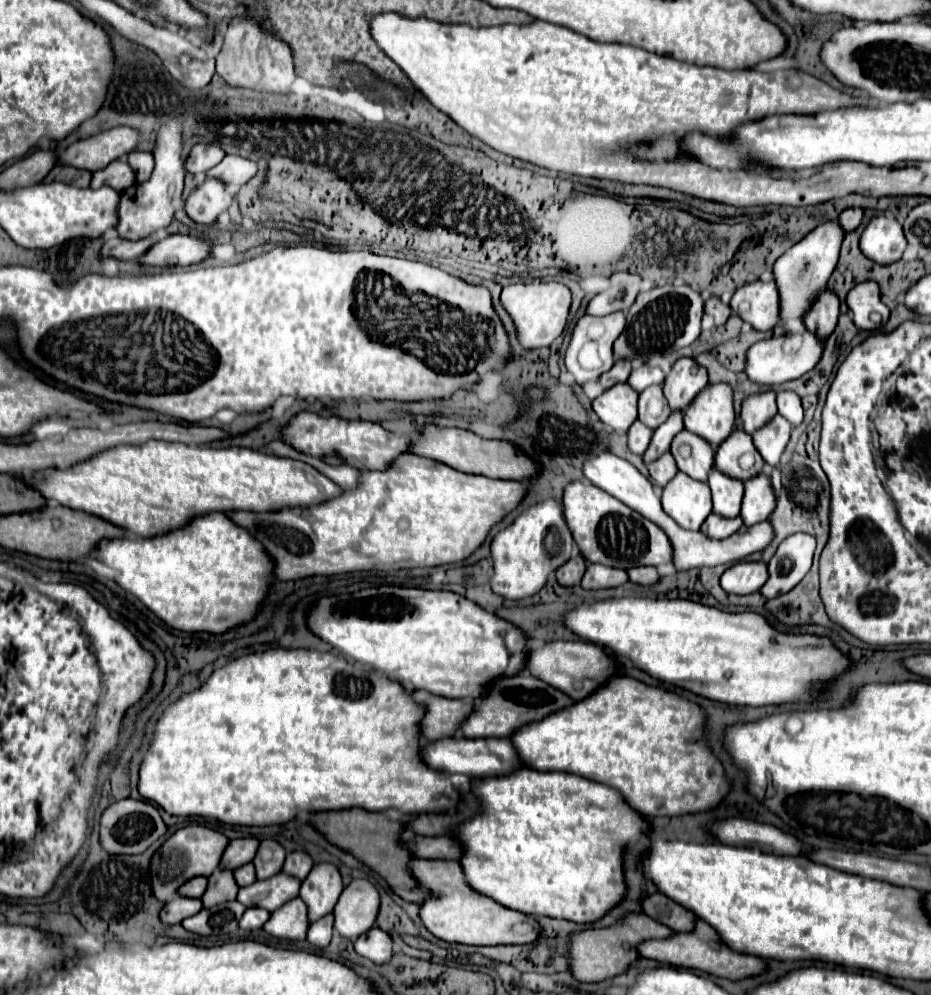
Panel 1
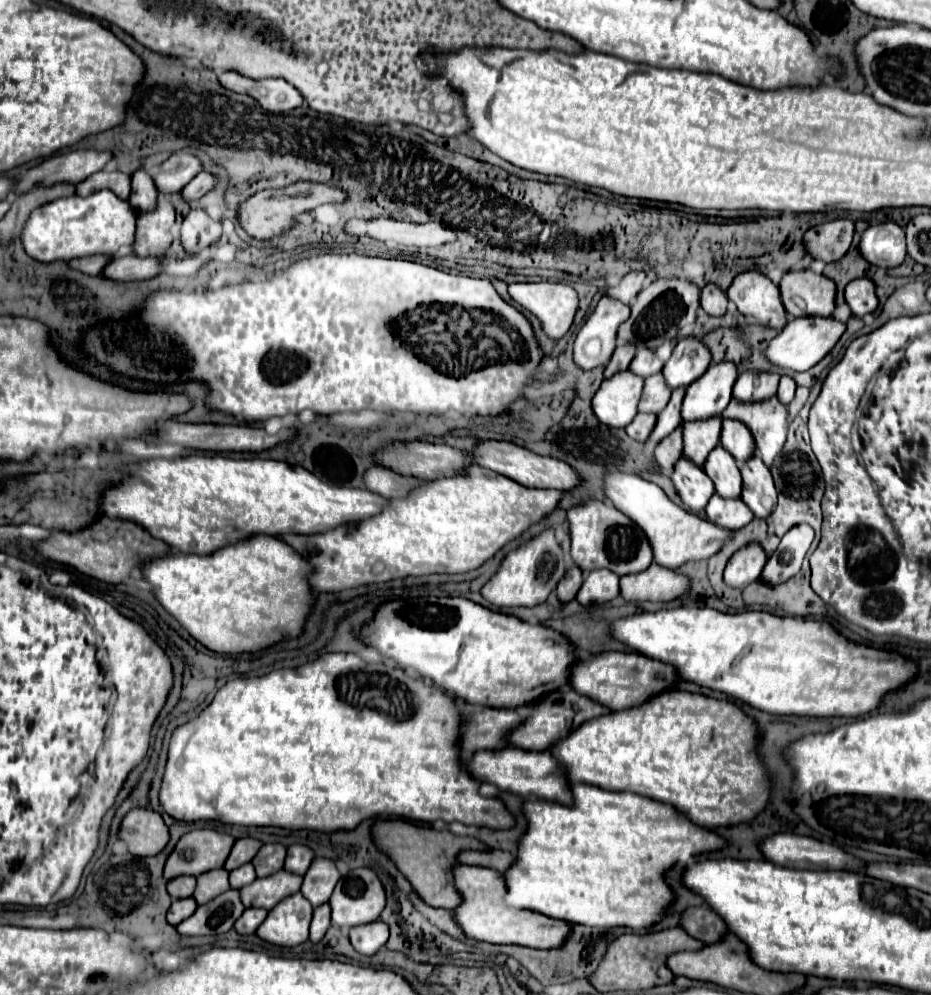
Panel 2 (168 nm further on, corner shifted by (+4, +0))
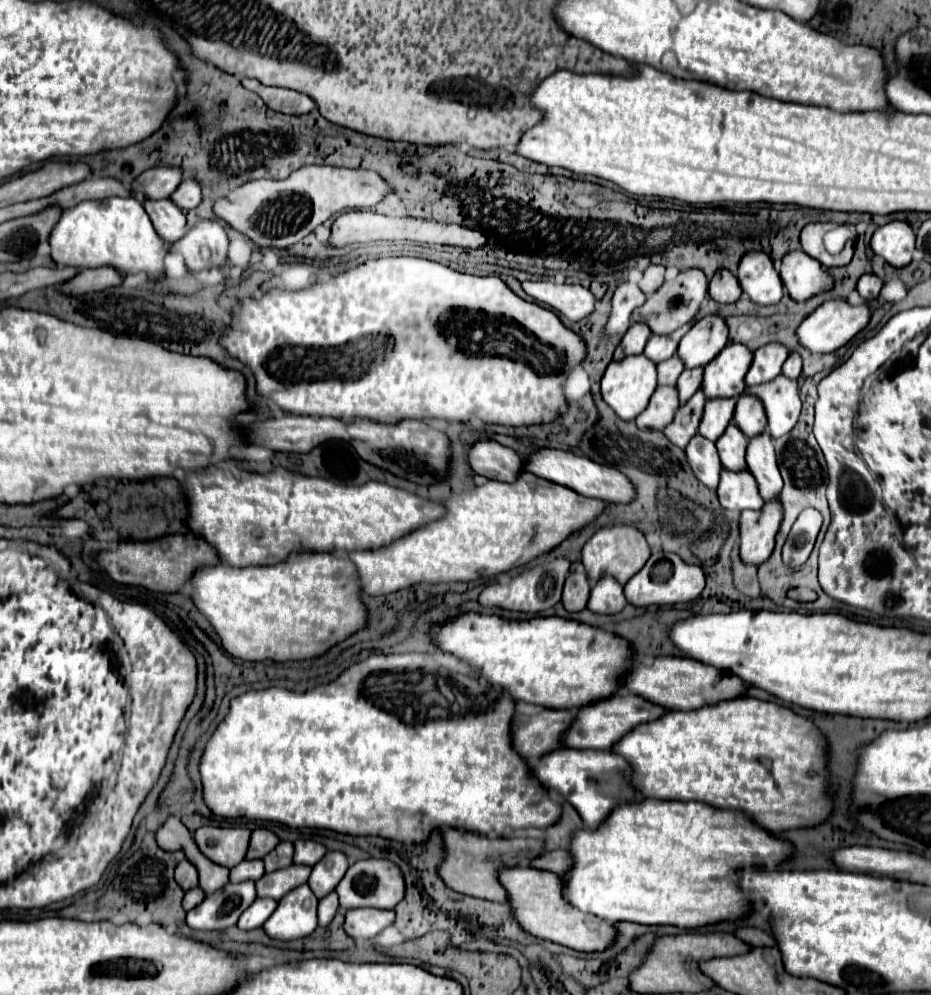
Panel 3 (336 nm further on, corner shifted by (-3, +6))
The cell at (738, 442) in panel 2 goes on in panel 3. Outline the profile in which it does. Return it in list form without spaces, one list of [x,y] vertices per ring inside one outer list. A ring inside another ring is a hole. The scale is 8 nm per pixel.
[[[741,394],[735,406],[735,422],[747,438],[753,438],[765,430],[765,410],[757,398]]]

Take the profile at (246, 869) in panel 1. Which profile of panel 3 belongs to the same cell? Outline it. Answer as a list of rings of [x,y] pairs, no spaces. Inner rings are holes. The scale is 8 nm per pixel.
[[[243,860],[231,868],[229,880],[233,884],[237,884],[237,882],[245,882],[245,880],[259,880],[263,874],[265,874],[263,860]]]

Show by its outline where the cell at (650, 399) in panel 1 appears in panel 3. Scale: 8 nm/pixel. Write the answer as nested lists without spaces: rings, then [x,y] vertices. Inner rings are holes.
[[[673,354],[673,358],[659,362],[657,364],[657,372],[659,372],[659,384],[671,384],[675,386],[679,374],[685,370],[683,366],[685,362],[681,362],[681,358],[677,358],[677,354]]]

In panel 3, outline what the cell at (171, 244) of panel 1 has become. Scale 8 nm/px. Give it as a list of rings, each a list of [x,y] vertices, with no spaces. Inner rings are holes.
[[[87,268],[75,274],[69,282],[63,282],[57,286],[61,294],[89,294],[89,292],[101,292],[105,288],[117,286],[123,282],[123,276],[113,268]]]

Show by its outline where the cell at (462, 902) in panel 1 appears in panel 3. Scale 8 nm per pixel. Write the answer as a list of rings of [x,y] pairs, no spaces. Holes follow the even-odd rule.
[[[519,866],[519,868],[501,870],[499,878],[505,890],[509,892],[509,898],[511,898],[509,904],[513,908],[517,922],[533,936],[539,936],[543,940],[551,940],[581,952],[603,952],[615,944],[615,938],[617,938],[615,926],[607,924],[605,920],[593,914],[585,914],[577,910],[563,898],[563,878],[559,874],[537,870],[531,866]]]

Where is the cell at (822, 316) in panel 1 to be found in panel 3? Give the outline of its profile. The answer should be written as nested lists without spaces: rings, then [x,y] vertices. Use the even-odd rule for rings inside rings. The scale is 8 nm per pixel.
[[[793,250],[783,256],[781,280],[791,298],[799,302],[833,286],[833,280],[825,272],[825,268],[801,250]]]

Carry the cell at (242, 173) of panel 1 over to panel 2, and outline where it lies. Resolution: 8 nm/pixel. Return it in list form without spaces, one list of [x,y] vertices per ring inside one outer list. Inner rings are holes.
[[[204,170],[204,172],[200,172],[196,178],[192,178],[192,180],[188,182],[188,186],[184,186],[182,196],[184,196],[188,202],[198,200],[198,198],[202,198],[206,192],[210,192],[218,182],[220,182],[220,178],[218,178],[216,174]]]

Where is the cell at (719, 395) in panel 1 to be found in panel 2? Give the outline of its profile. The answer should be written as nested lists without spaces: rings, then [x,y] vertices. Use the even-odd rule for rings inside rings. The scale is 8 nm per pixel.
[[[720,362],[710,366],[704,376],[690,384],[682,404],[682,420],[708,420],[722,416],[728,402],[732,400],[732,386],[738,378],[736,366]]]

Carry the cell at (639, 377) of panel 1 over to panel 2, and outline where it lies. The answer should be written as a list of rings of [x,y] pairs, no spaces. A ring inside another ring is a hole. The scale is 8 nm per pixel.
[[[640,348],[630,364],[630,372],[634,372],[636,376],[640,378],[648,378],[652,376],[654,372],[660,372],[662,370],[662,362],[654,356],[652,350],[646,350],[646,348]]]

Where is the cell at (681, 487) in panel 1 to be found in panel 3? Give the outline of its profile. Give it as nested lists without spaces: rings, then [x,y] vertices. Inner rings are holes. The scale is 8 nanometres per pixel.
[[[695,434],[685,448],[689,464],[695,476],[709,488],[717,488],[719,474],[721,474],[721,460],[715,448],[715,442],[707,440],[701,434]]]

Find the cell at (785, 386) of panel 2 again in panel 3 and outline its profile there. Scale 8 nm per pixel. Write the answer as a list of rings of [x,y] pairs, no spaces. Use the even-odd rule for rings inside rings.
[[[791,352],[789,358],[785,360],[783,374],[785,374],[787,378],[793,378],[793,380],[799,378],[799,374],[801,374],[801,356],[799,356],[797,352]]]

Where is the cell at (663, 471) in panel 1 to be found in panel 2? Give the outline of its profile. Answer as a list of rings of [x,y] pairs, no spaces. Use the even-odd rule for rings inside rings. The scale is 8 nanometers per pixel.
[[[676,428],[670,436],[666,436],[654,450],[654,458],[664,474],[670,474],[676,460],[682,452],[682,428]]]

